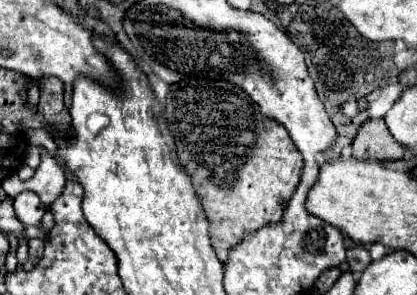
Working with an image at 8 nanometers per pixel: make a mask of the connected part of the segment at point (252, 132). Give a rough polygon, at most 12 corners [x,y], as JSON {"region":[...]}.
{"region":[[172,85],[168,129],[222,263],[304,159],[236,85]]}

